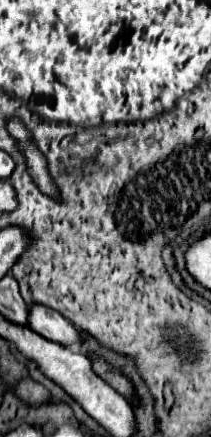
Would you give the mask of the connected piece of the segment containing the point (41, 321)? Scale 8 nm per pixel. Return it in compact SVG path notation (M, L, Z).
M30 304L28 306L28 324L32 330L42 334L48 340L56 340L64 346L70 346L74 342L80 342L80 334L76 328L56 310L42 306L42 304Z

